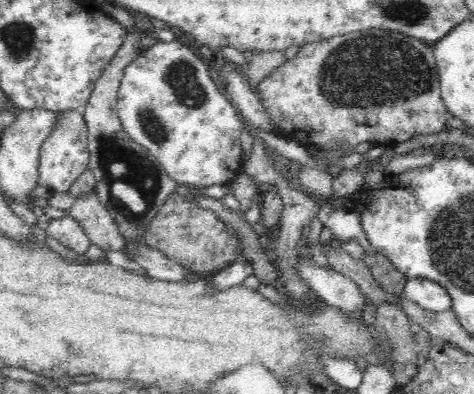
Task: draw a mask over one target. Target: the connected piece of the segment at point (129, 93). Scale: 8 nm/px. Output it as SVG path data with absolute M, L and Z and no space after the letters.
M178 40L170 41L169 43L158 41L154 46L148 49L141 49L139 55L133 58L133 61L125 68L124 76L121 80L117 109L125 133L127 133L131 139L134 139L135 143L138 143L140 147L149 151L169 174L169 177L172 177L179 185L211 186L217 183L229 184L242 172L241 156L243 155L243 149L241 148L241 139L239 138L242 124L237 117L235 108L233 108L233 104L231 104L230 100L219 93L219 89L215 83L213 83L213 72L211 68L209 68L208 65L204 65L193 50L183 46Z

